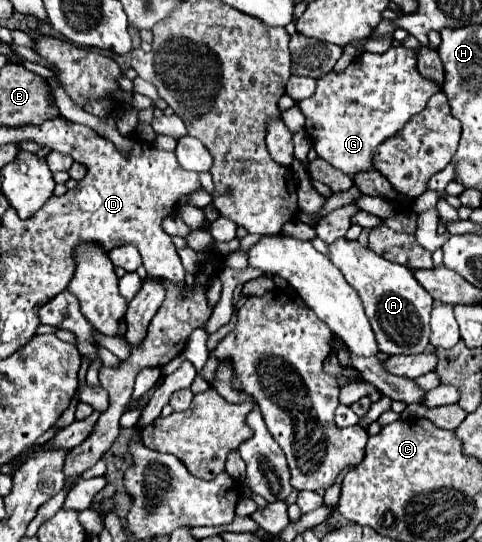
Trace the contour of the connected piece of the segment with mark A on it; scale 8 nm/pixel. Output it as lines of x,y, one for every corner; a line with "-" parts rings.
346,236
336,238
328,244
328,258
344,274
350,286
362,298
366,316
376,334
376,342
386,354
420,354
428,348
430,336
430,312
434,298
420,286
414,272
408,266
388,262
376,252
362,246
358,240
348,240

